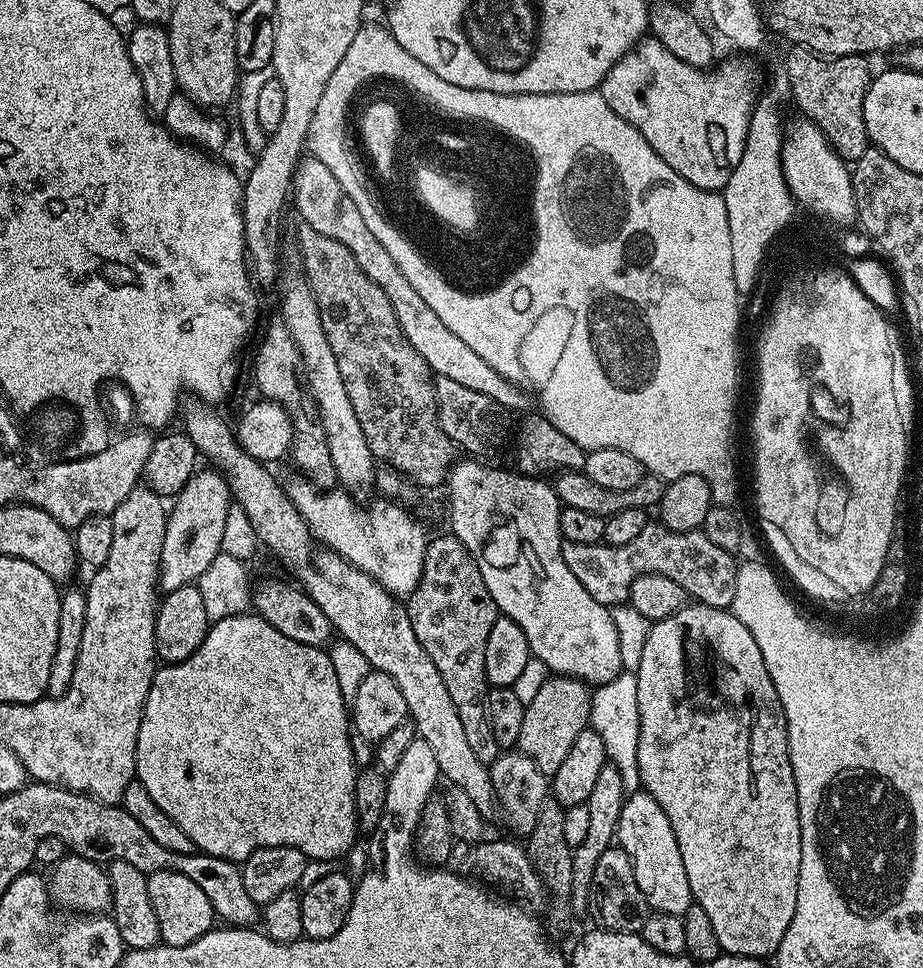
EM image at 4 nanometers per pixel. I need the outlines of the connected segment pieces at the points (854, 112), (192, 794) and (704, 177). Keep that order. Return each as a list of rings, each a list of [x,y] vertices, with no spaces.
[[[793,47],[791,51],[786,71],[792,91],[791,99],[794,104],[796,100],[800,107],[799,115],[814,122],[814,126],[822,130],[832,149],[845,162],[855,162],[862,158],[862,154],[866,154],[870,146],[864,103],[866,90],[874,75],[873,69],[868,69],[868,64],[864,61],[867,59],[863,55],[825,58],[808,48]]]
[[[245,614],[236,617],[224,618],[222,621],[213,623],[208,629],[206,638],[202,642],[202,646],[198,646],[198,650],[194,650],[194,654],[190,654],[190,658],[186,658],[177,664],[164,664],[157,667],[154,678],[150,682],[150,694],[146,694],[146,706],[142,714],[142,726],[138,726],[138,746],[136,747],[136,779],[142,782],[142,786],[146,786],[146,794],[150,794],[150,798],[154,798],[154,803],[162,810],[162,814],[174,818],[174,822],[182,830],[182,834],[186,834],[186,838],[190,838],[190,842],[194,842],[197,850],[206,853],[214,858],[222,858],[233,862],[243,862],[250,858],[250,854],[254,854],[254,850],[259,848],[269,848],[270,846],[290,846],[302,850],[302,854],[308,857],[309,861],[316,860],[336,860],[339,856],[344,856],[352,848],[352,843],[358,837],[358,821],[356,818],[356,777],[358,775],[358,767],[356,768],[356,756],[352,753],[352,740],[350,735],[350,708],[344,699],[342,690],[338,686],[338,678],[334,674],[334,665],[330,663],[327,651],[323,647],[314,645],[302,645],[300,642],[294,642],[291,638],[286,638],[286,634],[279,633],[278,630],[257,614]]]
[[[654,38],[641,40],[612,67],[598,91],[612,113],[626,118],[630,126],[637,128],[642,138],[650,142],[658,158],[662,158],[670,170],[678,170],[686,182],[707,192],[720,192],[726,182],[730,182],[730,174],[734,166],[738,166],[738,158],[742,158],[742,150],[746,146],[752,108],[747,102],[742,102],[740,96],[710,94],[708,74],[702,74],[701,69],[682,62],[682,58],[674,58],[674,54],[670,54],[662,42]]]

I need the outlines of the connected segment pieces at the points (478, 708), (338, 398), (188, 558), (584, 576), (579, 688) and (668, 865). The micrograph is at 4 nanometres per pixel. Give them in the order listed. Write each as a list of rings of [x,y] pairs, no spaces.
[[[445,534],[429,539],[422,578],[407,597],[406,607],[414,635],[422,642],[422,650],[430,654],[430,662],[438,666],[442,682],[446,682],[446,690],[458,710],[466,739],[474,746],[474,754],[478,754],[483,764],[491,766],[502,750],[494,742],[494,730],[490,730],[486,710],[490,687],[486,678],[486,638],[490,638],[490,626],[494,626],[498,609],[494,598],[490,598],[490,590],[486,590],[486,582],[482,582],[478,562],[458,537]]]
[[[298,274],[288,276],[285,279],[283,277],[279,281],[279,288],[280,319],[290,331],[295,345],[298,346],[304,380],[319,408],[337,481],[347,491],[353,493],[371,489],[377,474],[376,459],[367,445],[361,423],[354,411],[354,406],[351,405],[346,386],[343,385],[342,374],[339,373],[334,350],[330,349],[330,342],[327,341],[325,331],[322,329],[321,315],[318,312],[318,304],[314,300],[313,292],[306,279]]]
[[[219,470],[197,471],[186,482],[186,486],[174,498],[168,512],[166,534],[160,555],[161,593],[167,594],[187,584],[196,584],[200,575],[225,547],[224,535],[228,532],[228,511],[234,508],[232,491],[228,488],[228,478]]]
[[[650,520],[641,533],[622,547],[610,547],[604,543],[580,543],[564,540],[561,543],[563,562],[570,569],[570,574],[582,583],[586,592],[599,604],[609,606],[623,605],[629,596],[630,586],[646,573],[658,573],[668,577],[685,589],[685,593],[697,603],[711,608],[731,609],[735,593],[738,562],[735,555],[710,541],[703,529],[694,531],[672,531],[664,524]]]
[[[549,675],[542,690],[538,690],[532,701],[524,705],[519,751],[534,758],[534,762],[538,762],[544,773],[556,772],[566,759],[570,746],[574,746],[574,738],[578,738],[578,734],[582,734],[582,730],[589,727],[592,694],[593,689],[583,680],[576,680],[572,676]]]
[[[643,790],[633,792],[625,799],[622,814],[618,818],[616,840],[619,847],[627,850],[634,866],[634,878],[638,878],[638,890],[646,898],[652,912],[665,912],[675,916],[683,916],[684,911],[693,904],[690,882],[686,878],[686,866],[682,866],[682,854],[678,850],[678,838],[674,838],[674,826],[670,826],[670,818],[666,818],[666,810],[654,802],[650,793]]]

